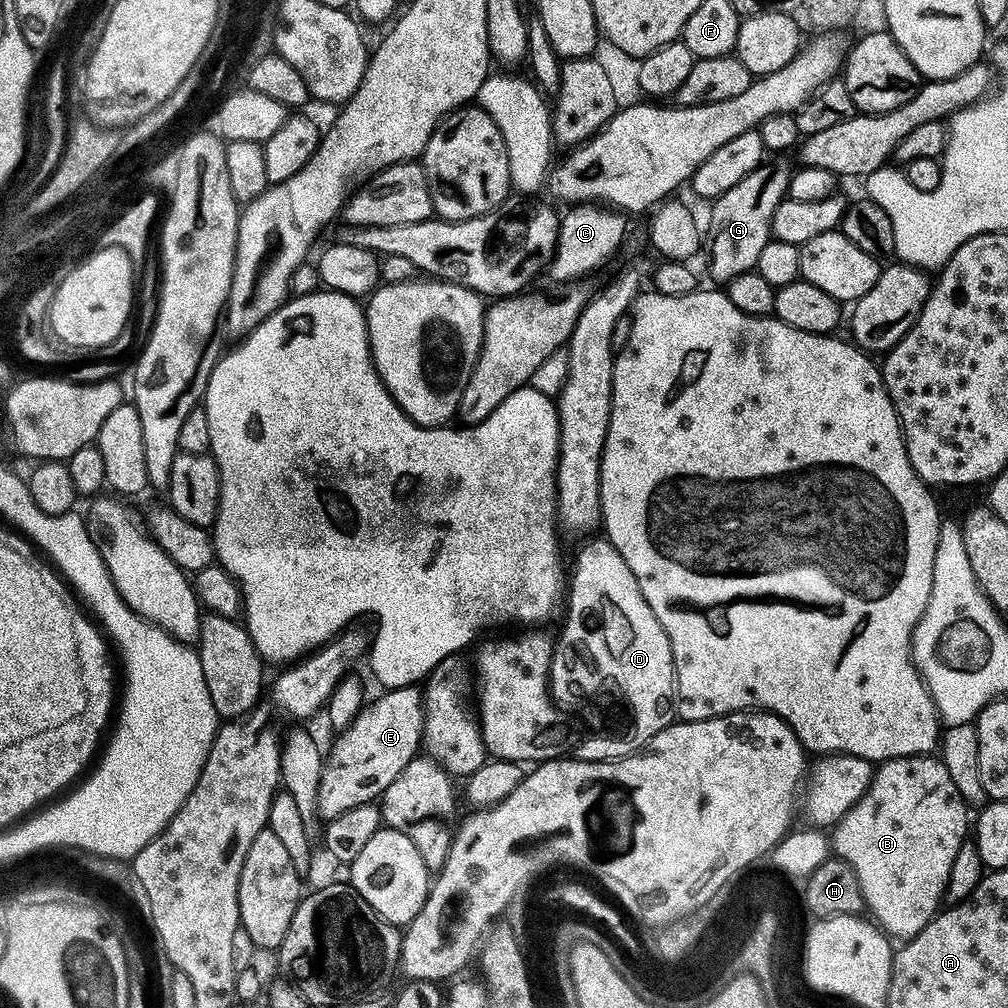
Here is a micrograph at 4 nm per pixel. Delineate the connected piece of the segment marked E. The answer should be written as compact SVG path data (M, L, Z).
M419 687L389 688L379 693L381 696L371 704L365 703L361 711L353 718L348 728L337 735L332 749L327 749L324 756L324 769L318 782L318 806L316 815L327 822L338 818L338 814L346 814L346 810L354 810L354 806L371 804L379 801L384 791L406 770L411 760L417 759L424 739L424 693Z

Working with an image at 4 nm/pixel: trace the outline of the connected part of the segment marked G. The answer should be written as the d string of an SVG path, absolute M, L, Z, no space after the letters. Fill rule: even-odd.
M780 156L775 160L777 162L761 163L754 171L751 171L746 178L742 178L741 182L735 183L730 190L712 201L712 208L708 216L708 232L706 228L706 236L710 238L710 274L721 284L726 284L734 279L738 274L751 272L755 269L758 262L758 255L762 252L764 246L771 240L772 218L774 210L787 197L788 186L790 185L790 177L794 172L793 166L784 159L787 157Z

